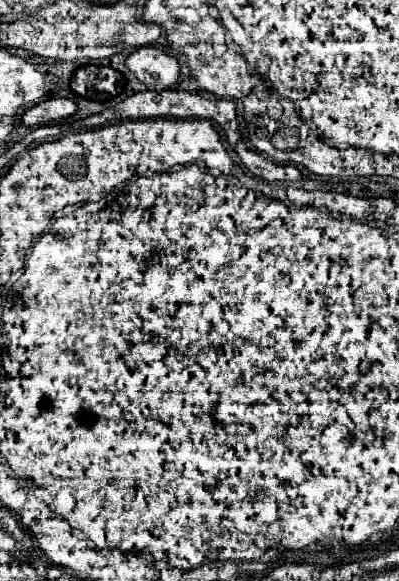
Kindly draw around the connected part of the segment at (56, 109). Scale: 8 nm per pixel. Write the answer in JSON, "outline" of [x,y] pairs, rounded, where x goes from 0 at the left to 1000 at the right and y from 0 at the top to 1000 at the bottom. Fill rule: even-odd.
{"outline":[[[165,169],[110,172],[110,176],[80,182],[75,189],[60,193],[55,213],[60,217],[85,217],[85,213],[115,213],[115,210],[155,207],[155,203],[180,200],[190,189],[195,189],[195,179],[185,172],[165,172]]]}

